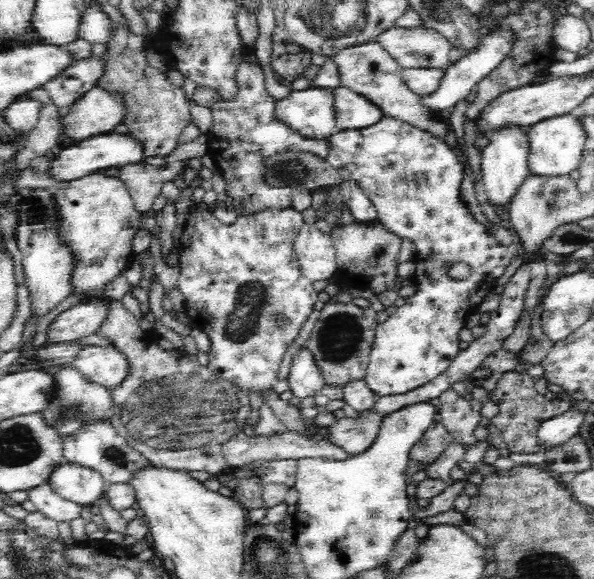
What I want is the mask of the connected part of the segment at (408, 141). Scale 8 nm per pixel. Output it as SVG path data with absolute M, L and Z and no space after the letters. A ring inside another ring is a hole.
M382 117L376 124L368 126L365 129L356 129L356 130L345 130L338 131L336 134L332 135L330 138L329 144L329 154L327 155L328 163L332 164L332 167L338 170L340 177L343 181L356 183L357 186L364 192L364 195L371 200L374 204L374 207L377 211L377 223L384 228L384 231L387 231L389 234L394 234L401 239L410 240L416 245L416 256L420 260L430 261L430 266L426 268L420 268L418 266L418 272L415 274L424 274L426 280L424 282L418 282L418 292L413 296L406 299L406 302L399 306L396 312L392 315L388 315L388 319L380 323L377 326L375 332L375 339L371 348L370 362L367 368L367 372L363 378L366 387L368 387L369 392L372 392L374 397L387 397L392 395L406 394L410 391L415 391L419 386L427 385L428 383L436 380L441 374L447 372L450 368L452 362L455 361L455 358L461 353L460 349L460 336L458 332L462 328L466 327L466 319L471 314L474 309L477 309L476 306L482 304L485 298L489 298L493 294L495 288L494 284L497 282L497 279L503 276L506 267L510 264L510 260L513 257L513 254L508 251L507 247L500 245L492 234L489 234L485 227L477 222L470 212L470 208L466 205L466 202L462 199L460 192L463 176L467 171L463 168L462 164L458 161L458 158L444 142L444 139L436 137L435 134L428 132L427 130L422 130L420 127L412 126L412 124L398 120L392 117ZM454 264L468 264L470 266L470 276L468 278L460 278L460 280L454 280L448 276L448 270L454 266Z

